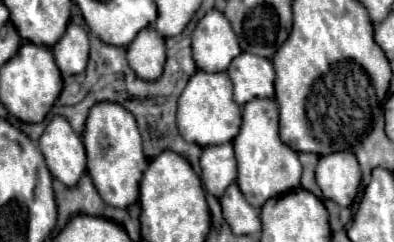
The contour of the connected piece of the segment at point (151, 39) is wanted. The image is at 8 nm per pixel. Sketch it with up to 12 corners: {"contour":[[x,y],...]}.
{"contour":[[146,26],[128,46],[142,80],[162,74],[164,38]]}

